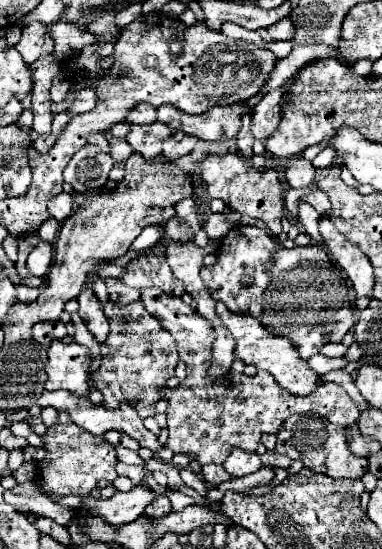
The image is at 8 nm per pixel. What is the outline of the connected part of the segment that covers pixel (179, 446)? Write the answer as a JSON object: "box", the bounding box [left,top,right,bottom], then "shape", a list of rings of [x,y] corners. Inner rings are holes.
{"box":[106,279,312,465],"shape":[[[106,279],[106,287],[110,291],[110,301],[116,305],[128,305],[132,301],[142,301],[146,311],[162,323],[176,345],[178,355],[188,367],[186,379],[180,383],[180,389],[172,389],[164,399],[168,405],[168,441],[166,445],[174,453],[194,453],[202,465],[206,463],[224,463],[228,453],[238,447],[248,453],[256,453],[258,441],[262,433],[278,433],[280,425],[294,414],[312,413],[312,399],[308,407],[307,396],[294,396],[282,389],[270,373],[256,373],[248,377],[244,373],[224,373],[220,377],[210,377],[208,369],[212,363],[212,343],[216,333],[212,323],[200,317],[190,305],[180,303],[180,297],[166,295],[158,291],[158,287],[132,289],[126,287],[118,279]],[[216,385],[224,385],[226,389],[212,389]]]}

